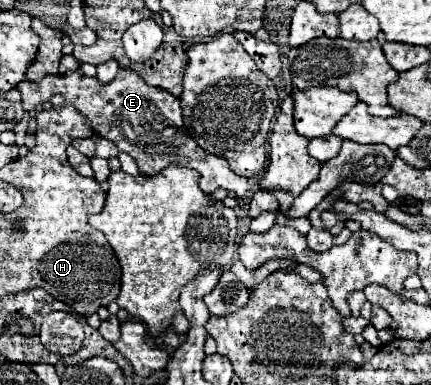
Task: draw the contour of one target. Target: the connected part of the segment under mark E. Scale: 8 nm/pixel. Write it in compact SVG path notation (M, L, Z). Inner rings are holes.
M70 70L58 76L48 76L40 82L20 82L16 86L22 94L24 112L32 112L42 108L44 102L50 102L52 96L62 96L66 102L74 104L74 108L84 114L94 130L94 134L114 142L118 150L130 154L140 174L154 176L170 164L194 168L200 172L200 188L204 192L214 192L216 188L226 188L236 196L244 196L248 192L248 178L238 176L230 170L228 160L208 154L200 148L192 136L184 130L182 122L182 106L180 100L166 90L148 86L134 70L118 70L116 78L110 84L102 84L96 76L86 76L80 70Z

